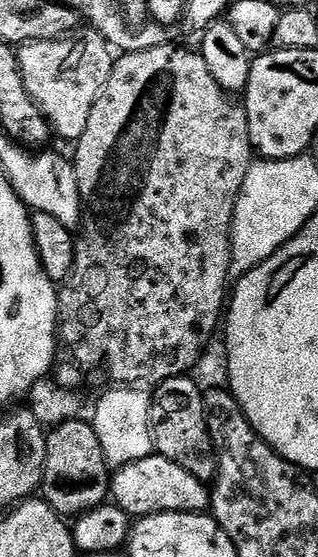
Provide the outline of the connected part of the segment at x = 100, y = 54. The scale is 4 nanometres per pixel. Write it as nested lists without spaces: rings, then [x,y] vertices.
[[[86,29],[81,35],[82,39],[67,37],[31,41],[17,48],[18,68],[24,89],[46,115],[53,134],[70,141],[77,141],[84,129],[88,129],[92,105],[96,105],[116,62],[110,44],[100,32]]]

